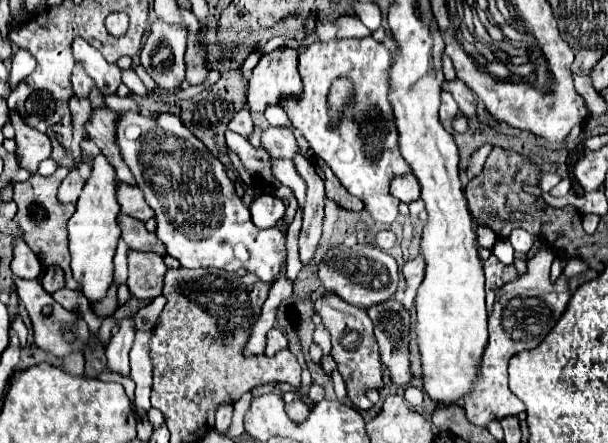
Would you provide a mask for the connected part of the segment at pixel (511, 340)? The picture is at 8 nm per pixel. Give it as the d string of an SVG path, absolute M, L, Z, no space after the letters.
M541 246L541 250L527 260L527 274L501 286L495 298L495 310L489 318L489 344L481 358L479 376L475 388L463 398L463 408L473 424L487 426L493 420L519 416L521 412L525 412L525 404L507 386L507 364L517 352L535 348L551 332L551 328L565 312L565 306L569 304L571 290L567 286L567 278L561 276L555 284L551 284L549 280L551 262L553 250Z

